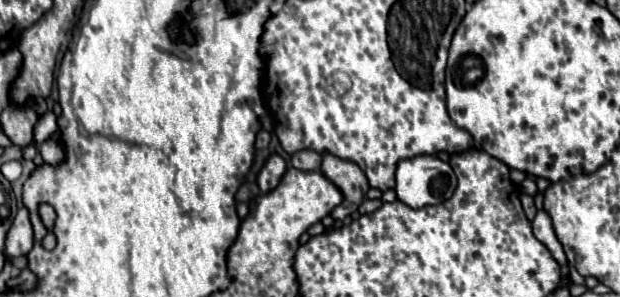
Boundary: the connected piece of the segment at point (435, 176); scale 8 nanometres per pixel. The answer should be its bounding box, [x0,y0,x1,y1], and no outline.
[395,155,457,209]

